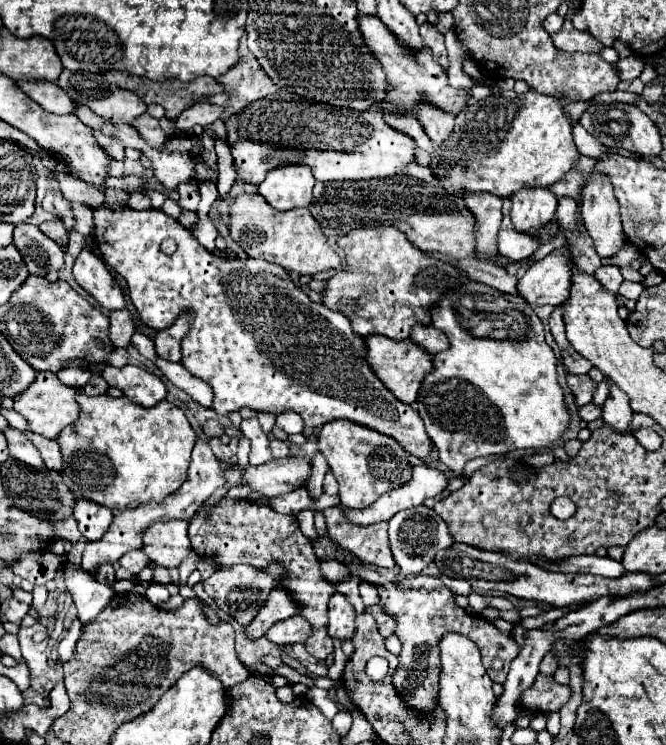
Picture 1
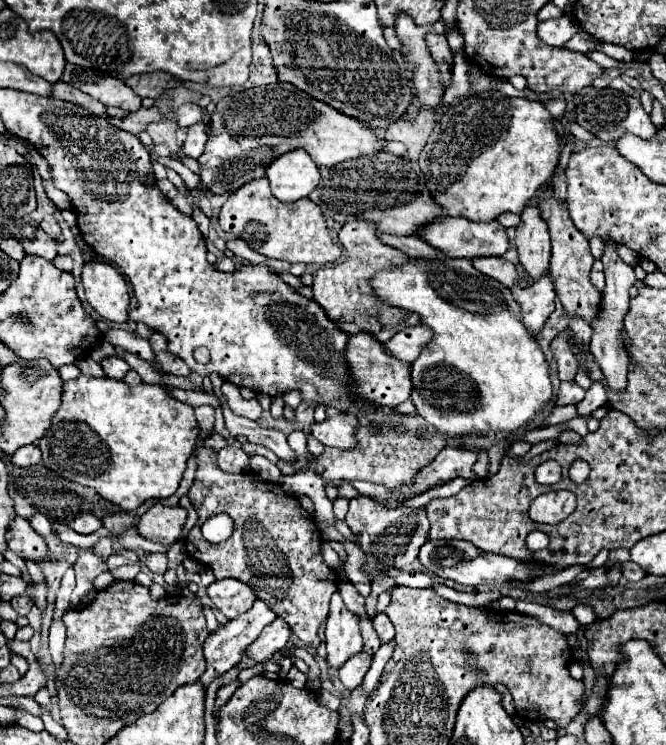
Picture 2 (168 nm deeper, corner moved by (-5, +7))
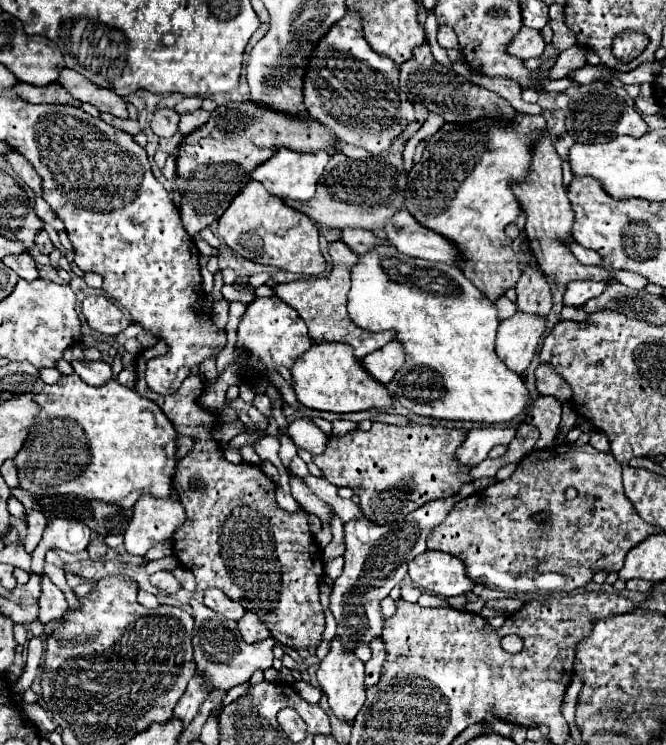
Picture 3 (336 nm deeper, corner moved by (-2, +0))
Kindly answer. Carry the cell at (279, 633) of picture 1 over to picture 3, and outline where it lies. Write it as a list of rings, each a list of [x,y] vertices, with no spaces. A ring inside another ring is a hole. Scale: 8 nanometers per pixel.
[[[192,601],[192,617],[194,617],[194,665],[196,673],[204,677],[204,685],[218,691],[228,691],[240,683],[250,681],[254,671],[266,671],[272,667],[272,647],[274,639],[268,637],[264,643],[248,645],[234,631],[232,621],[224,619],[220,613],[208,609],[206,605]]]

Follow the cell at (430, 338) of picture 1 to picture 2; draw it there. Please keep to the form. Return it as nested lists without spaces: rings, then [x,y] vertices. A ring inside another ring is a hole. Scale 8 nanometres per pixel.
[[[417,324],[397,332],[391,340],[385,342],[385,348],[399,360],[413,362],[423,352],[423,348],[427,348],[431,340],[433,340],[431,328],[425,328],[425,324]]]

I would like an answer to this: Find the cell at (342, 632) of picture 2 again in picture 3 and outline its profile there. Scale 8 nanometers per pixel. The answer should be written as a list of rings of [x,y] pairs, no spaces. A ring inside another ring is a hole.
[[[334,639],[332,641],[332,649],[330,653],[322,659],[320,669],[318,669],[318,683],[320,689],[326,693],[328,697],[328,705],[332,709],[332,713],[346,721],[352,723],[354,717],[358,715],[360,707],[364,705],[366,699],[366,685],[364,685],[364,663],[360,659],[356,659],[356,655],[348,655],[348,651],[344,651],[344,647],[340,647],[340,641]]]

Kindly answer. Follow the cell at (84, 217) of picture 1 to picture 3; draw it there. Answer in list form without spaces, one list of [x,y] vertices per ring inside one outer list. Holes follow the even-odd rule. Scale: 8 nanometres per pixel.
[[[6,151],[2,155],[6,159],[6,163],[20,175],[20,179],[36,193],[36,195],[42,195],[42,183],[40,183],[40,177],[38,173],[34,171],[34,167],[16,151]]]

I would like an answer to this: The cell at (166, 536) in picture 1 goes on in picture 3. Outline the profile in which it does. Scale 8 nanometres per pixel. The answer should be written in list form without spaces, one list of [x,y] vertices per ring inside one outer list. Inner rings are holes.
[[[144,495],[136,501],[134,505],[134,515],[132,521],[124,533],[124,549],[130,555],[144,555],[150,547],[154,547],[160,541],[166,541],[172,537],[172,533],[184,523],[186,513],[180,501],[172,501],[172,499],[156,499],[152,495]]]

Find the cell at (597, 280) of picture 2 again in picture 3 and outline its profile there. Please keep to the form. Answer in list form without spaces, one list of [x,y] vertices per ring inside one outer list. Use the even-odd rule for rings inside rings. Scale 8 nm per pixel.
[[[572,281],[566,285],[564,291],[564,305],[574,305],[580,307],[584,305],[588,299],[600,295],[600,291],[604,291],[606,283],[596,283],[596,281]]]

